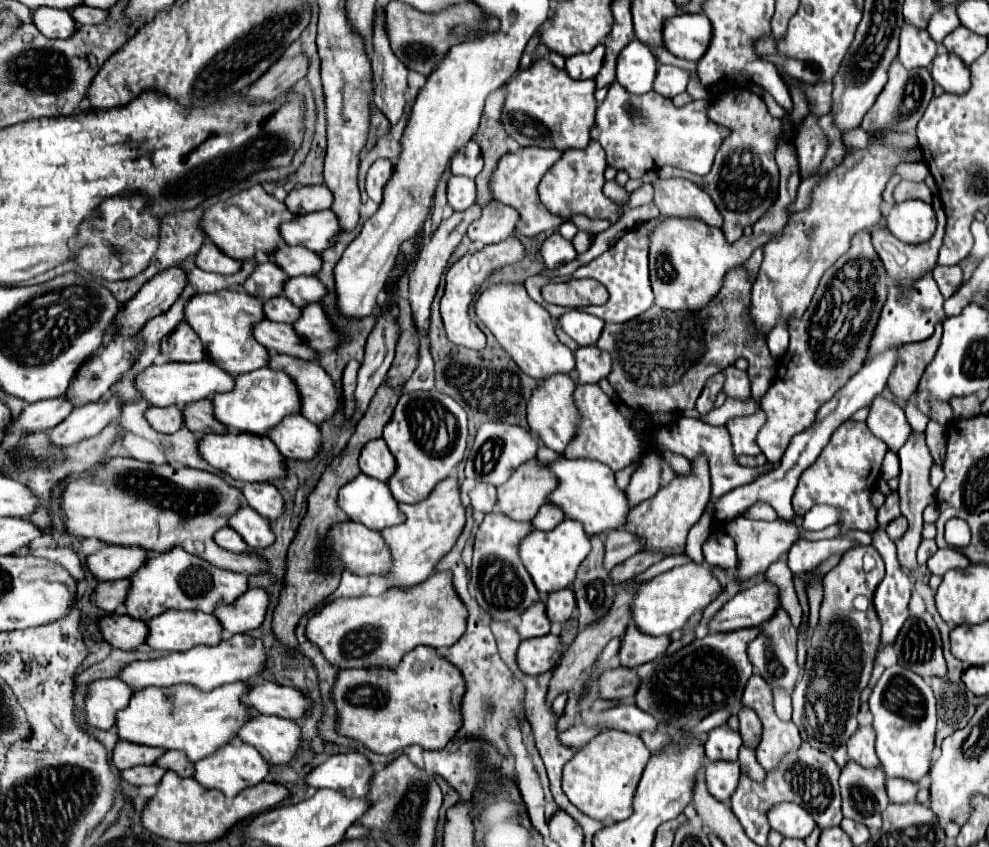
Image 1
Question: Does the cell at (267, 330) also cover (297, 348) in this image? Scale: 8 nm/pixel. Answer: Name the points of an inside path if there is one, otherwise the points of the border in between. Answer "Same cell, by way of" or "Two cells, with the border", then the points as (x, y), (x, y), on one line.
Same cell, by way of (271, 331), (288, 346)

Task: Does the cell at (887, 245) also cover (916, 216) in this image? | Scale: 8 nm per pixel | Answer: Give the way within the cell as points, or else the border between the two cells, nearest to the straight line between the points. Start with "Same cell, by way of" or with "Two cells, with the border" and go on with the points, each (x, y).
Two cells, with the border (887, 229), (890, 233), (893, 233), (893, 236), (898, 237), (900, 241), (905, 241), (912, 245), (925, 243), (936, 232), (937, 218), (932, 204)

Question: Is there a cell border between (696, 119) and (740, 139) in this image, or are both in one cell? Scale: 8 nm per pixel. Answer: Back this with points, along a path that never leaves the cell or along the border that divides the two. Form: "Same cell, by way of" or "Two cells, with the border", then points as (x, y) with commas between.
Two cells, with the border (711, 170), (715, 156), (718, 154), (721, 146), (723, 146), (723, 142), (731, 135), (731, 129), (708, 119), (707, 110), (710, 100)

